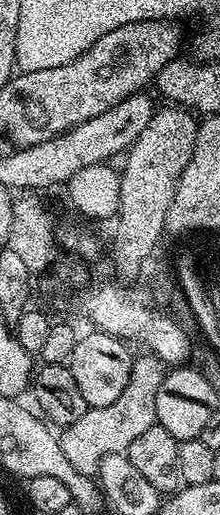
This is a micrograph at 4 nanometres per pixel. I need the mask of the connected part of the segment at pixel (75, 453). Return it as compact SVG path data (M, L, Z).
M152 356L136 357L131 363L129 384L110 406L90 408L77 422L68 425L61 434L60 444L75 469L92 477L99 471L103 458L113 453L126 453L130 442L145 434L157 422L157 393L167 373L162 360Z

